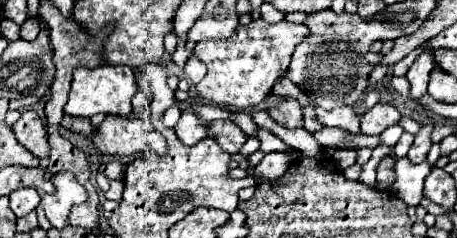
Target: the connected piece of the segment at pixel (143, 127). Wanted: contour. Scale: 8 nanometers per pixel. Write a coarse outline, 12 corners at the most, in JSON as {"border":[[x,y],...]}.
{"border":[[108,115],[94,145],[108,155],[168,153],[144,119]]}

